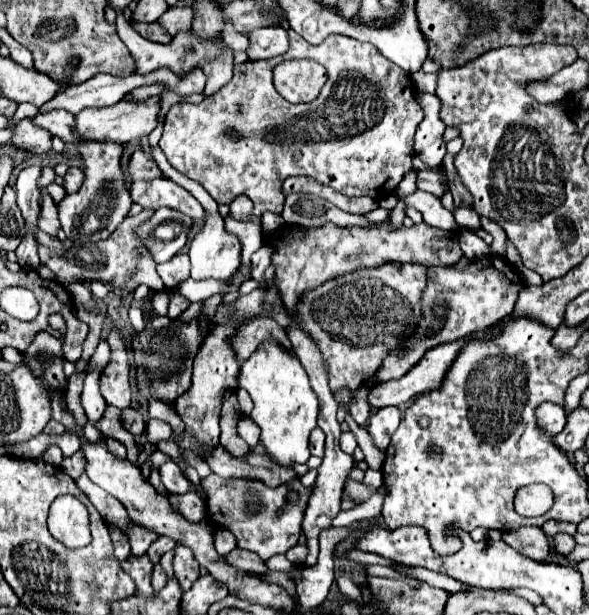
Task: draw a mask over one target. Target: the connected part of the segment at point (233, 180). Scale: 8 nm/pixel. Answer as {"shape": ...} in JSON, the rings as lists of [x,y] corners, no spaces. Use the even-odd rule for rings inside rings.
{"shape":[[[289,29],[287,35],[287,53],[271,59],[245,61],[241,65],[235,65],[233,79],[211,97],[205,97],[201,103],[175,103],[165,117],[165,129],[159,141],[159,147],[163,149],[167,161],[179,173],[185,173],[193,181],[199,181],[217,203],[231,203],[241,193],[245,193],[253,201],[251,217],[225,219],[225,229],[235,233],[243,243],[243,263],[249,263],[251,253],[259,249],[261,215],[265,211],[281,215],[285,203],[281,185],[287,177],[307,175],[343,195],[371,197],[375,201],[381,201],[395,191],[405,173],[413,171],[413,135],[423,119],[423,111],[415,101],[415,87],[411,77],[401,67],[385,59],[369,43],[359,43],[343,35],[329,35],[321,45],[309,45],[301,35],[293,33],[293,29]],[[283,59],[313,59],[325,65],[329,79],[315,101],[293,105],[281,99],[281,95],[273,87],[271,69]],[[397,85],[405,91],[397,93]],[[357,171],[359,183],[349,183],[347,179],[353,179],[353,173],[357,175]]]}

